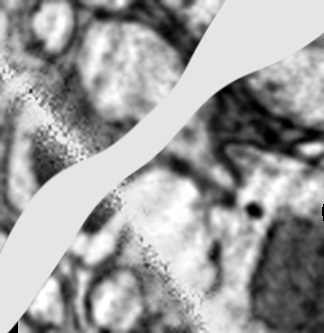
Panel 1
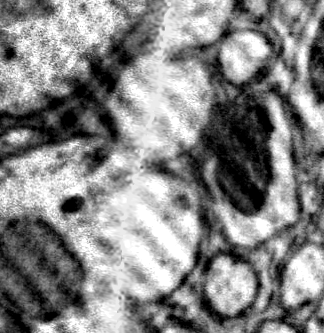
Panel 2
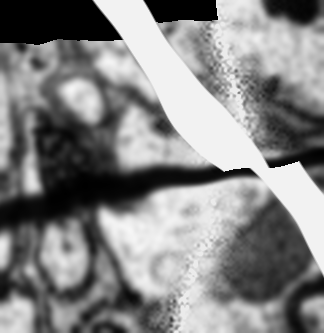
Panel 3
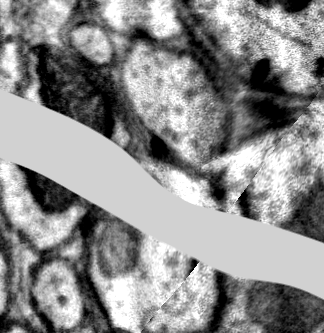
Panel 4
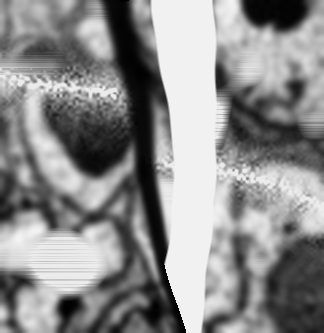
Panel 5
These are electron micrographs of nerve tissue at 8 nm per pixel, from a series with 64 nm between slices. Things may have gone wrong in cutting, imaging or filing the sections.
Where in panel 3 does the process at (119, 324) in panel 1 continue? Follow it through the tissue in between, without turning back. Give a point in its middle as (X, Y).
(64, 250)

